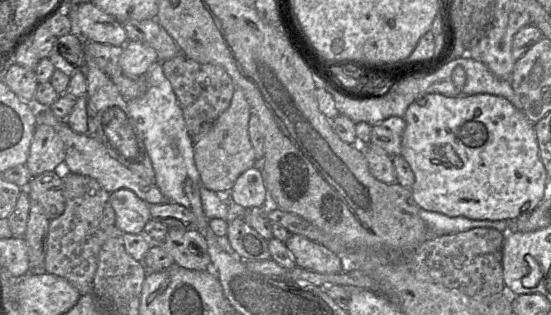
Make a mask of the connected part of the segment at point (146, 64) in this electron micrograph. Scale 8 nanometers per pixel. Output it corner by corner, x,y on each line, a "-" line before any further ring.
128,41
122,47
120,67
128,76
144,76
150,66
159,61
156,51
137,41

